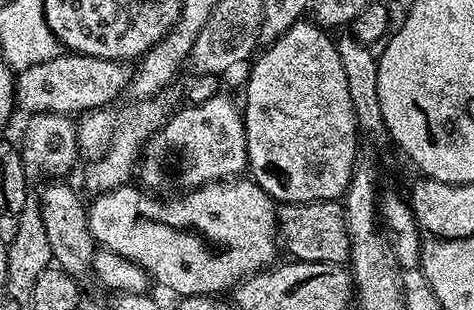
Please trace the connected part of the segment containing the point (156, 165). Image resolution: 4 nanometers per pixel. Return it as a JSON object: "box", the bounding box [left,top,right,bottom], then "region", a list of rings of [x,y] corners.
{"box":[138,95,248,191],"region":[[[217,95],[206,99],[201,105],[189,104],[188,109],[180,109],[171,114],[164,126],[153,133],[152,138],[144,145],[144,152],[138,162],[138,181],[145,190],[164,191],[172,189],[187,191],[196,189],[205,182],[227,181],[241,176],[248,168],[246,151],[246,131],[241,110],[228,97]]]}

